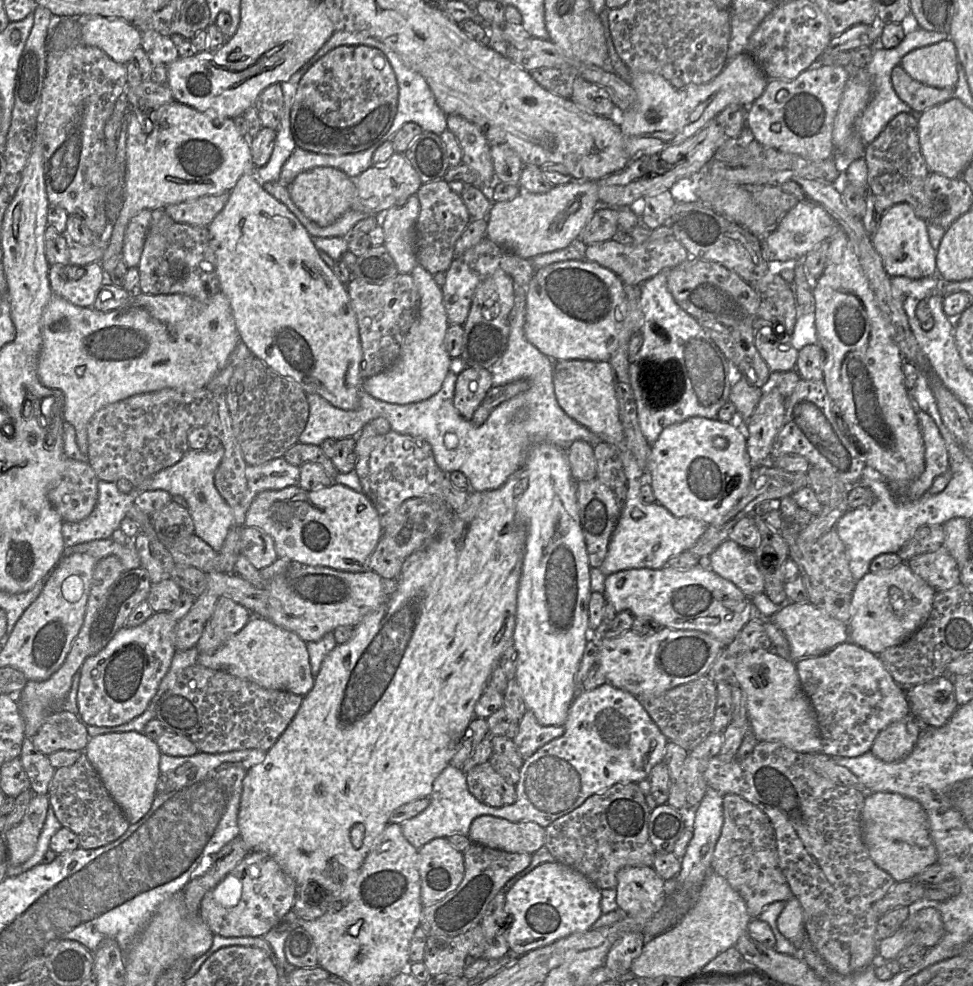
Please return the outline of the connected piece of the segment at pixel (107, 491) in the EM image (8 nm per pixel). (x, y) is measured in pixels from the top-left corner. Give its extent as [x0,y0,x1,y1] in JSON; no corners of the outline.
[62,480,136,547]

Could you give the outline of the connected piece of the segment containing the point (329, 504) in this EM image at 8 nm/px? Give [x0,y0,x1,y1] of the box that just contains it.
[245,482,383,572]

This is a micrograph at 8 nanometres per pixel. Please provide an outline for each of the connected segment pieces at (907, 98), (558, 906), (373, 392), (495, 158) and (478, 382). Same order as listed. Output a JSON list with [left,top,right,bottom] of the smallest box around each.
[[891,64,955,113],[505,861,602,956],[362,265,452,405],[490,144,525,185],[454,368,493,421]]

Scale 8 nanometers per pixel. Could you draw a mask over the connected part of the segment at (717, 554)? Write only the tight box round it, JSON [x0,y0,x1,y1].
[710,539,765,597]

